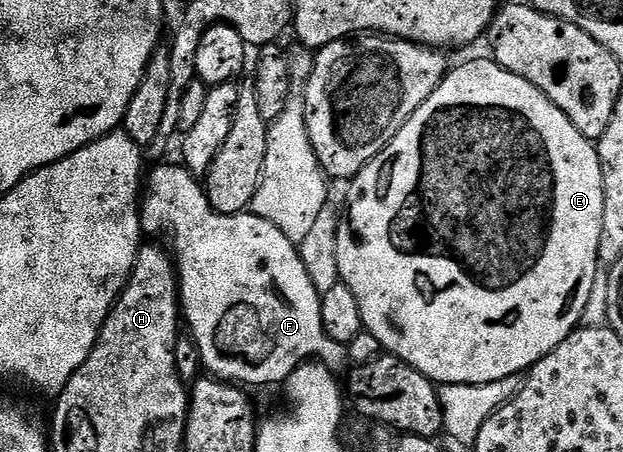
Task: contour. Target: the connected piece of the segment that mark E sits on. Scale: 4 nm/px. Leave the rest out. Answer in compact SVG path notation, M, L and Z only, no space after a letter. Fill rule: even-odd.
M492 58L469 60L466 64L459 65L454 72L453 69L446 71L441 80L441 85L433 91L431 98L427 98L427 102L423 102L423 106L419 106L419 110L415 110L415 114L407 122L407 126L403 126L403 130L399 130L399 134L395 134L395 138L383 149L380 156L371 161L358 176L353 177L348 188L349 213L344 213L343 219L338 226L337 254L340 283L346 284L351 290L351 294L355 294L355 302L359 302L359 310L365 323L364 331L366 333L370 332L385 347L382 349L388 355L398 356L400 360L412 366L415 371L422 372L434 384L438 386L444 384L486 384L487 382L499 382L508 376L521 376L528 373L529 369L536 366L547 354L551 354L556 350L571 333L577 331L582 323L581 315L591 298L591 290L595 286L595 278L599 271L597 255L599 254L601 235L603 234L603 194L605 193L603 190L601 159L597 157L594 141L588 140L569 121L567 114L563 114L563 110L559 110L559 106L552 104L539 89L531 86L531 82L527 82L523 78L511 74L507 69L501 68Z

